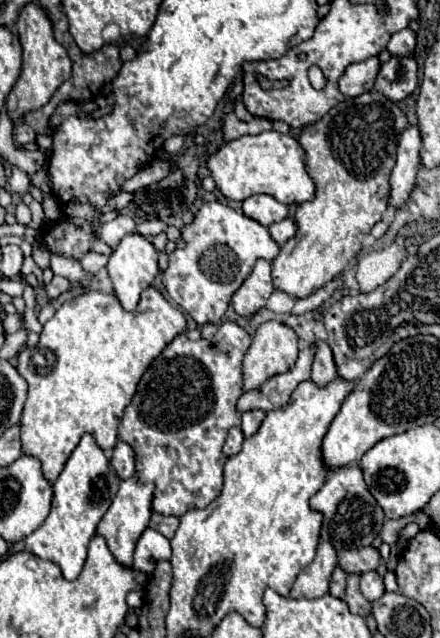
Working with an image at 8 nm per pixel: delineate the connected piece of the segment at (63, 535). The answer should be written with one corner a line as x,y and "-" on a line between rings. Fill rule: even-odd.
84,435
78,443
78,447
72,451
70,459
66,461
60,477
54,483
54,497
52,497
52,509
46,521
26,537
26,549
34,553
40,559
48,559
56,563
64,575
64,579
72,581
80,575
84,561
86,561
86,549
96,533
98,521
108,511
116,491
118,491
118,477
112,471
106,455
96,445
92,435

